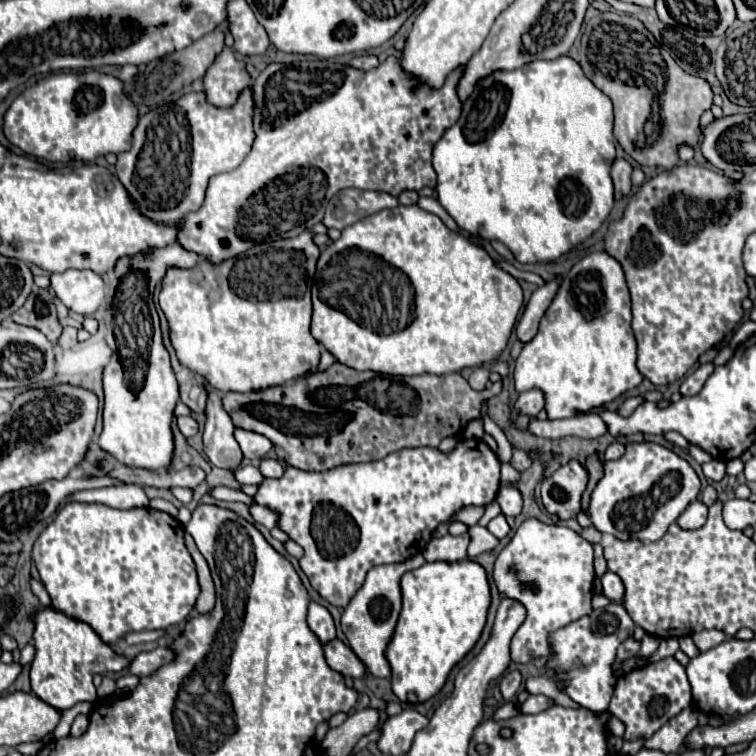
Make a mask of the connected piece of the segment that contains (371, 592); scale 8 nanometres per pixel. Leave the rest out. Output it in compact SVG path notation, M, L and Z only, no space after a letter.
M419 554L405 562L387 564L387 568L383 568L383 566L371 568L371 572L365 578L365 584L359 588L359 592L353 596L351 604L345 608L345 612L341 616L341 630L347 636L349 646L353 648L353 652L359 656L359 660L367 666L367 670L373 676L379 676L379 678L391 676L391 666L385 656L385 650L393 638L393 630L395 630L399 612L401 612L399 580L405 572L421 566L423 562L425 562L425 558L423 558L423 554Z

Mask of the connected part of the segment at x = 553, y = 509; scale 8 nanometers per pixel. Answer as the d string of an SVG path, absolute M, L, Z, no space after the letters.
M569 460L547 476L541 482L541 500L547 512L559 516L561 520L575 518L577 512L581 512L581 494L587 480L589 474L577 460Z

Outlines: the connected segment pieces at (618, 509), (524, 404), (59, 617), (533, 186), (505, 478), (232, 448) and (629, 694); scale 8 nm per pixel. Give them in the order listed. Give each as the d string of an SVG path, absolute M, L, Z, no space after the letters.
M651 442L629 444L621 458L603 462L603 478L591 492L589 518L599 532L613 534L619 540L655 542L697 500L699 490L697 472L675 452Z
M523 392L515 402L515 412L523 416L535 416L543 410L543 394L541 392Z
M45 606L37 610L33 616L33 646L35 656L31 662L31 688L33 694L55 706L57 710L67 710L77 702L95 702L97 692L93 686L93 674L105 674L109 668L115 672L125 670L131 660L127 656L117 656L111 646L107 646L93 628L81 620L69 618L61 610L53 606Z
M559 56L555 60L535 60L517 70L495 70L489 76L481 78L475 84L473 94L465 100L459 120L445 130L441 140L433 148L433 166L437 172L437 200L451 214L457 226L473 236L483 240L503 242L521 264L537 262L555 262L573 246L585 242L593 232L601 228L605 218L613 208L613 182L611 182L611 164L615 160L615 138L613 138L613 106L611 100L591 84L583 74L581 66L571 56Z
M501 462L500 474L501 486L507 486L511 483L515 484L520 477L520 474L511 466L510 463Z
M201 378L201 382L203 382L205 390L209 392L207 394L207 408L205 408L207 410L207 424L203 430L205 454L213 466L235 470L243 460L241 448L239 448L237 440L233 438L235 426L231 422L231 416L225 412L223 404L221 404L221 392L211 388L207 384L207 380Z
M669 656L621 676L617 680L609 712L625 724L623 740L639 740L651 738L665 722L669 722L687 706L691 706L691 686L685 674L685 666L681 666L673 656Z

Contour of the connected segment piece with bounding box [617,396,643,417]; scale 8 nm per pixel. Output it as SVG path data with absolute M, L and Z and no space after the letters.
M640 396L627 398L617 409L617 413L620 416L628 417L635 411L635 408L637 408L641 402L643 402L643 399Z

